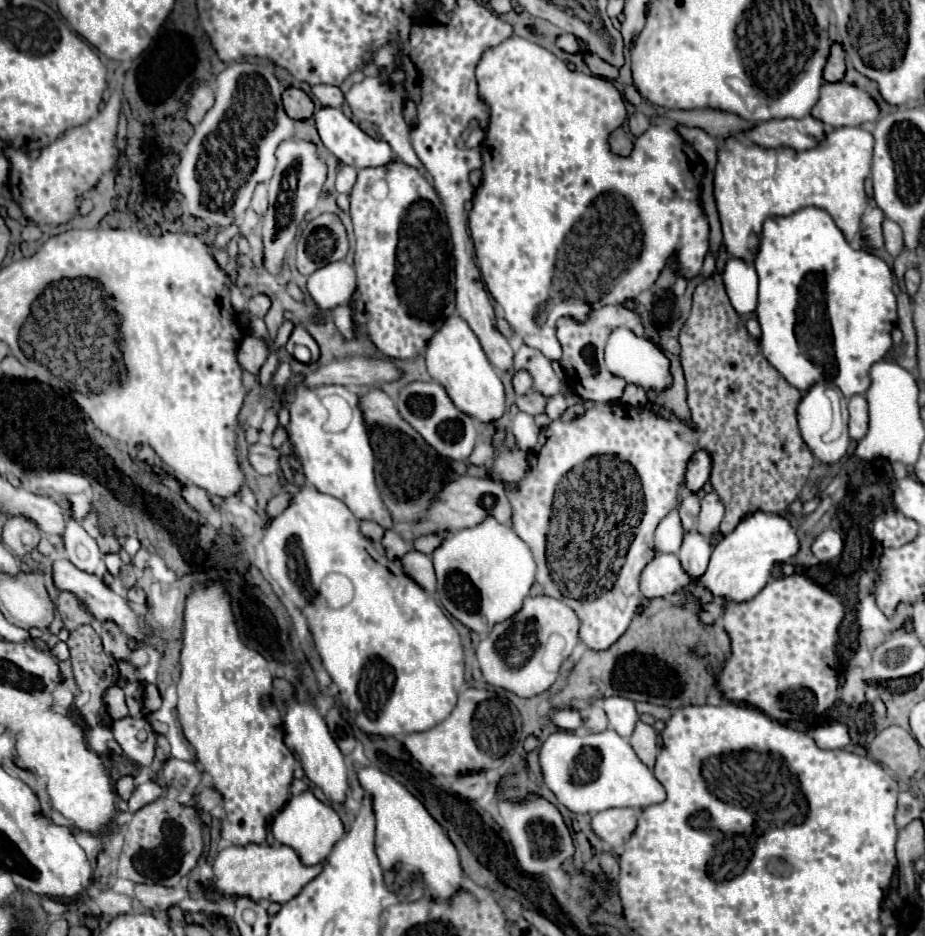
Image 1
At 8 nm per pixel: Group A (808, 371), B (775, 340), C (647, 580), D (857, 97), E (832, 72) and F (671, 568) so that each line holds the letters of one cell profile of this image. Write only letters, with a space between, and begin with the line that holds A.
A B
C F
D
E

